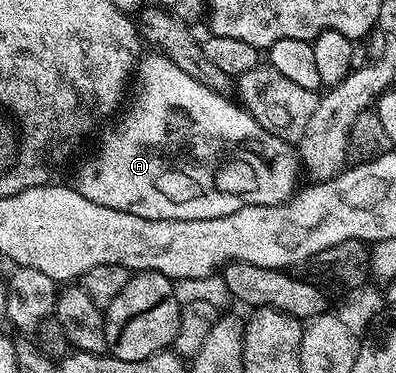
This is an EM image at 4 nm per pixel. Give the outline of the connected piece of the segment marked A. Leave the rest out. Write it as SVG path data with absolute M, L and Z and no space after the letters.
M145 53L135 67L124 115L122 110L111 123L113 126L101 136L100 147L81 164L75 189L86 200L102 204L102 208L130 212L146 220L210 220L230 216L238 208L288 201L298 186L297 151L293 147L291 150L289 143L277 134L266 132L243 105L232 103L229 97L191 79L165 53L154 53L157 54Z

